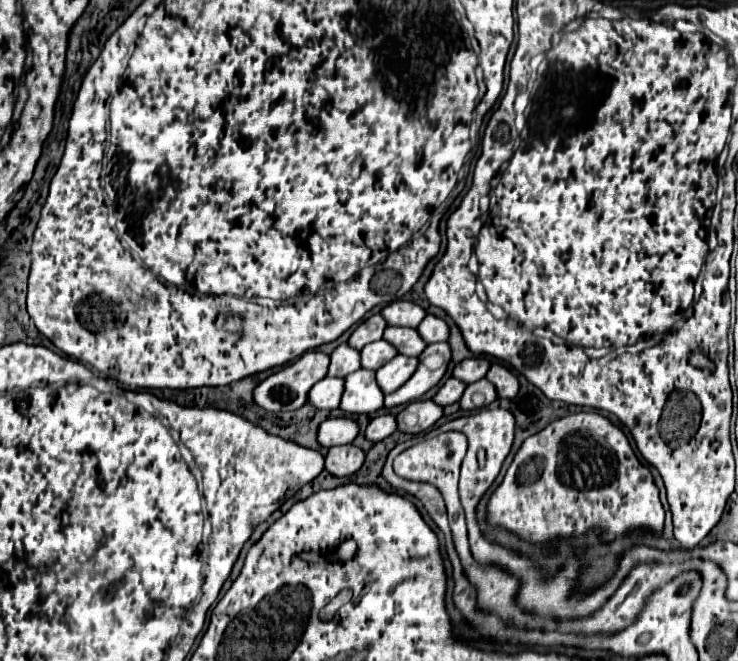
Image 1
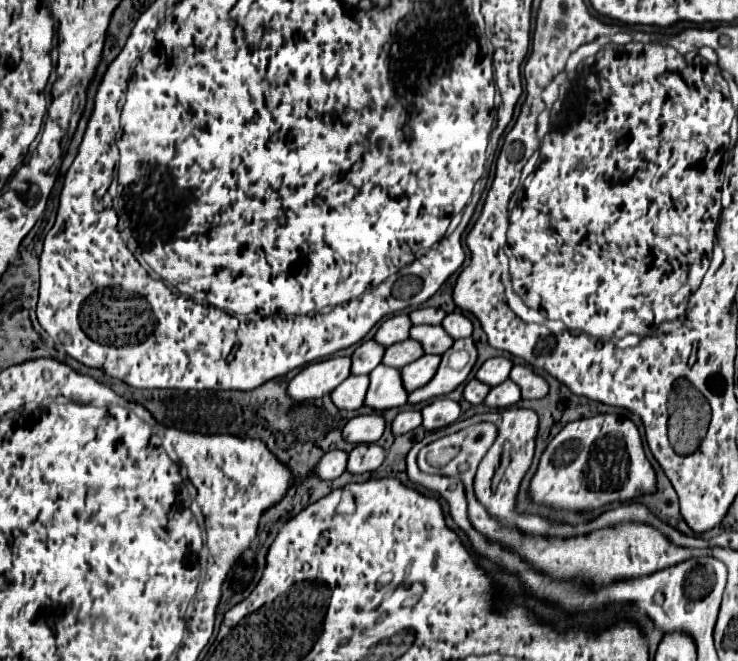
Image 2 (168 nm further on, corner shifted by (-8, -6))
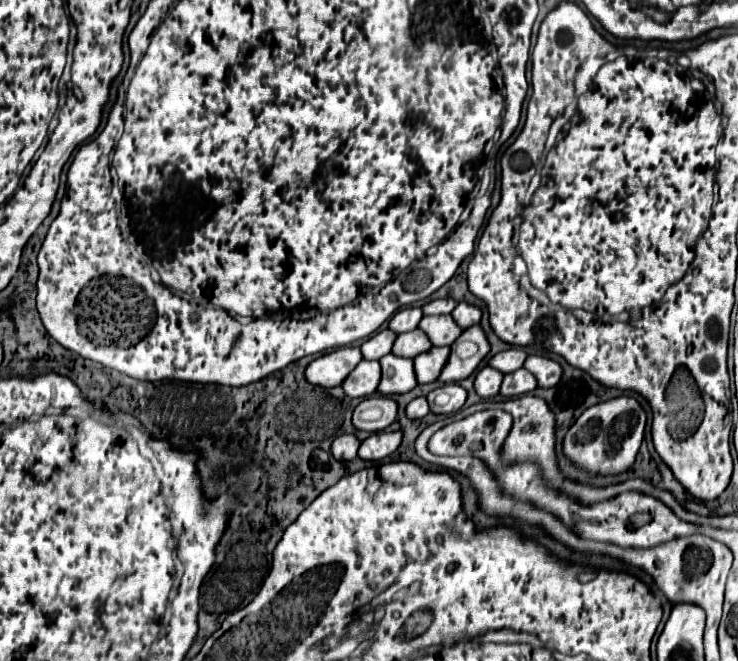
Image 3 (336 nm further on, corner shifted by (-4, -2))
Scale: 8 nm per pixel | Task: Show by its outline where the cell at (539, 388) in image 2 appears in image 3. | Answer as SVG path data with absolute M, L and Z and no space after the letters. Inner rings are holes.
M530 354L526 358L524 368L534 374L540 388L552 388L554 384L558 384L560 374L562 374L562 368L558 362L552 362L552 360L536 356L536 354Z

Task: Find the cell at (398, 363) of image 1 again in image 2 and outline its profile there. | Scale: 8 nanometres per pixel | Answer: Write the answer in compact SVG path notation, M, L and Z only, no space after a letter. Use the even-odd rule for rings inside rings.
M426 354L422 358L418 358L416 362L410 362L408 366L402 368L402 382L404 382L404 388L408 392L414 392L416 388L428 384L436 370L438 370L438 364L440 364L440 356L436 354Z

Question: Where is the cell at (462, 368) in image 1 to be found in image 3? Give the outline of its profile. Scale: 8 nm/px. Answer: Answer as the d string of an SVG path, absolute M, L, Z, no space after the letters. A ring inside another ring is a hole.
M510 348L510 350L504 350L504 352L498 352L496 356L492 356L488 360L488 366L502 372L502 374L508 374L508 372L514 372L518 368L522 368L524 360L526 360L526 352L520 350L520 348Z

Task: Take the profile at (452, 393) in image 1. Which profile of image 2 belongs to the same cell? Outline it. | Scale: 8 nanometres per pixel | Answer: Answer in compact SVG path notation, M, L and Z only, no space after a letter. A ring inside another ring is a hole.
M472 378L472 380L466 384L466 388L464 388L464 400L468 400L470 404L482 404L482 400L488 396L490 388L492 388L492 386L482 384L480 380Z

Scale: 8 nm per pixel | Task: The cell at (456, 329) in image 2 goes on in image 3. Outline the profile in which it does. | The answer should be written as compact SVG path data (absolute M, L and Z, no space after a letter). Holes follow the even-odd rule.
M460 302L460 304L452 310L452 318L454 318L454 322L456 322L462 330L466 330L466 328L470 328L470 326L474 326L474 324L480 322L482 312L480 312L480 308L476 308L476 306L470 306L470 304L466 304L466 302Z

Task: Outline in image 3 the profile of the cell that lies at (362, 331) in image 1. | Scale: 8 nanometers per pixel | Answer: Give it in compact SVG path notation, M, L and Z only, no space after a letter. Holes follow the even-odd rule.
M416 306L416 308L404 308L400 312L396 312L390 322L388 322L388 328L396 334L402 334L402 332L410 332L418 326L418 320L422 320L422 310Z

